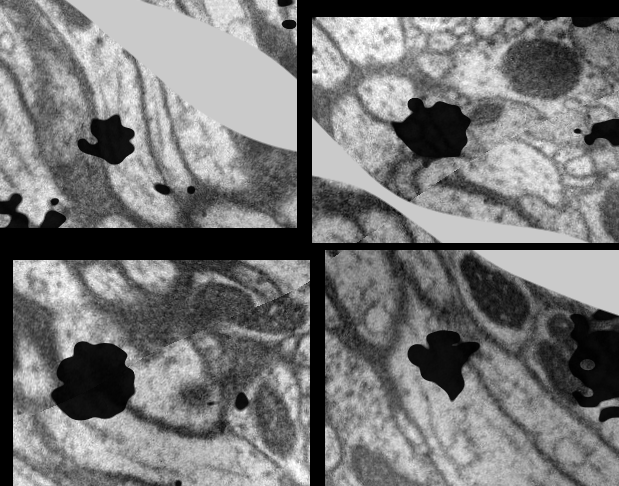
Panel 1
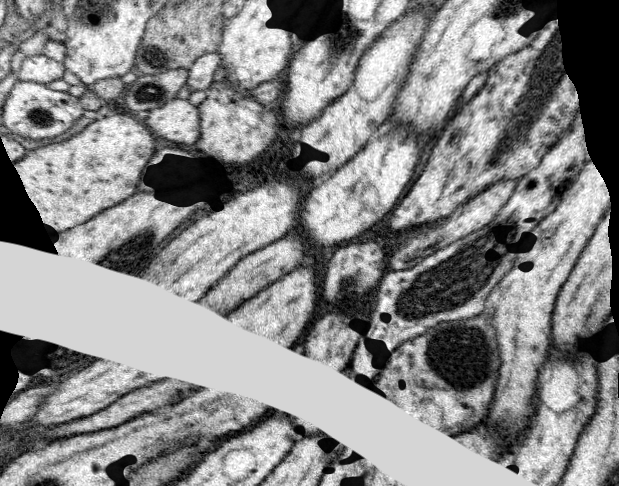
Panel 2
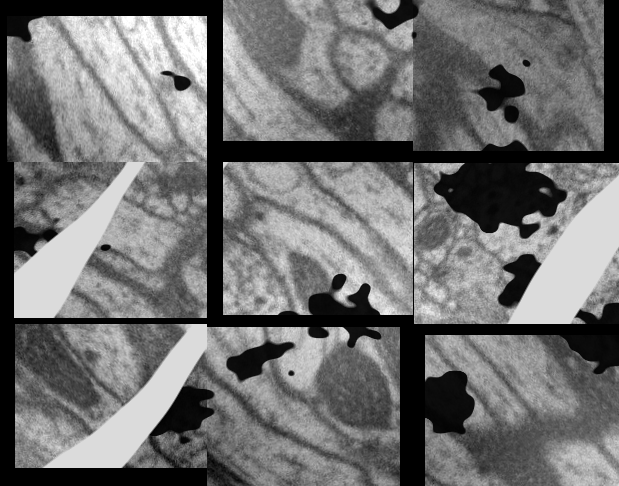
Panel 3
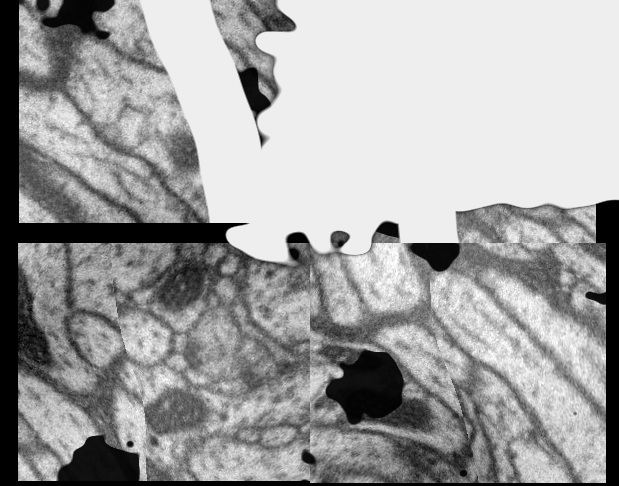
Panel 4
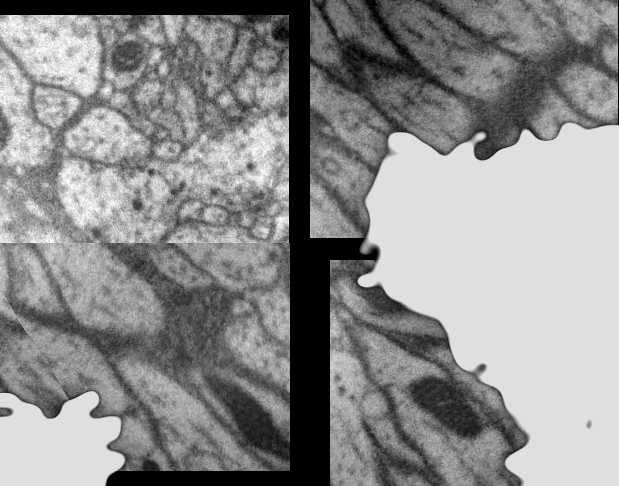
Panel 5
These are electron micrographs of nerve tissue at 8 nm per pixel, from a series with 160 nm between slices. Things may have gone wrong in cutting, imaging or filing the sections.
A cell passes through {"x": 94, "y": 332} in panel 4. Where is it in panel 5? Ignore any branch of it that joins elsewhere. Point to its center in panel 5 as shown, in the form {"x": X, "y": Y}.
{"x": 56, "y": 107}

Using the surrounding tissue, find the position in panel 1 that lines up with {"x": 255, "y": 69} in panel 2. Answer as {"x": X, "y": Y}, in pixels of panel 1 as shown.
{"x": 487, "y": 176}

